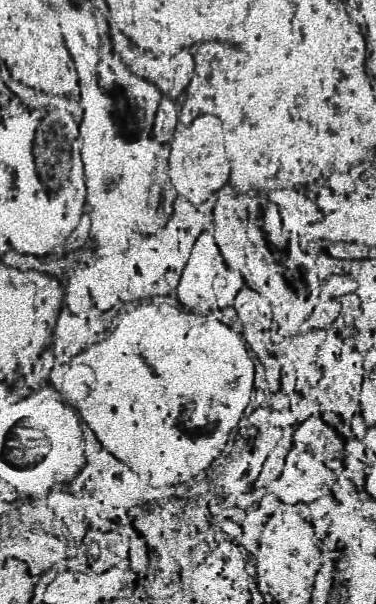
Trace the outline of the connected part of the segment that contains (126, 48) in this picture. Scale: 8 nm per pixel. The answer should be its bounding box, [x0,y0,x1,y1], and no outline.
[111,30,195,98]

